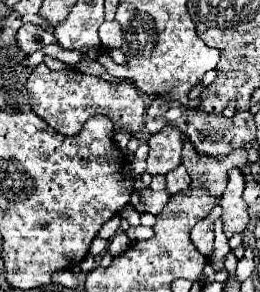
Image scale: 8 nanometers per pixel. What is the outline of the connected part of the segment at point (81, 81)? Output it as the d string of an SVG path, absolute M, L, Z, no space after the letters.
M40 64L28 78L26 90L30 94L32 110L44 118L54 130L64 136L74 136L82 130L88 118L96 114L106 114L112 118L116 128L124 128L132 134L144 128L144 112L146 112L146 96L134 86L134 82L106 82L98 76L82 74L74 68L50 70L46 64Z

